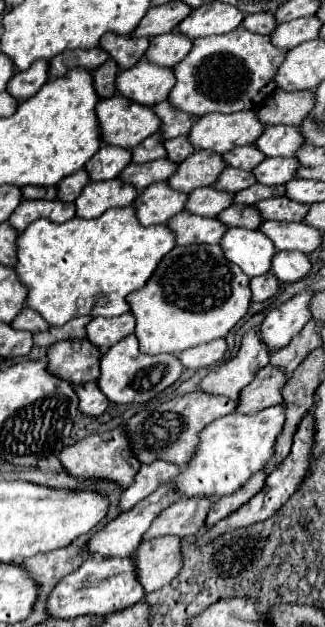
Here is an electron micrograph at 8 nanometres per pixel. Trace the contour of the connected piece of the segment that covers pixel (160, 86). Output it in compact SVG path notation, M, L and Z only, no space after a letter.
M141 59L135 67L127 71L119 71L115 79L117 95L147 107L165 101L173 85L173 69L153 65L147 59Z

